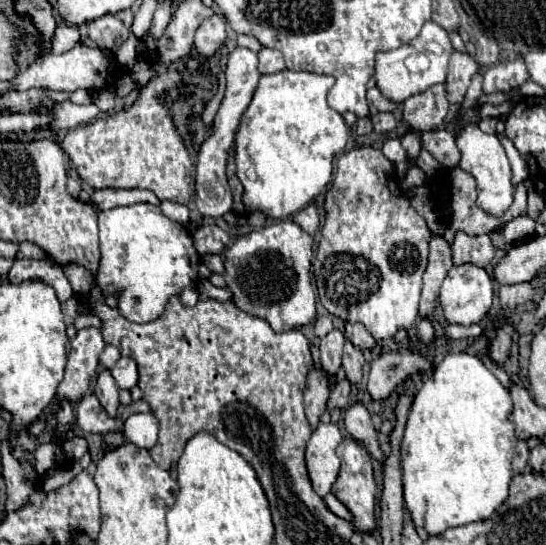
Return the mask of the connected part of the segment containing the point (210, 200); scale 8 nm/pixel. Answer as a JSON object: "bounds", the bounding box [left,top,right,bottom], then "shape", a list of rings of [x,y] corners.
{"bounds":[196,46,258,218],"shape":[[[236,46],[236,50],[228,56],[228,66],[226,66],[226,94],[220,104],[218,114],[214,116],[214,126],[212,134],[208,140],[200,146],[200,156],[198,156],[198,166],[196,166],[196,206],[204,216],[212,218],[222,218],[226,212],[232,210],[232,192],[228,186],[226,178],[226,160],[228,160],[228,150],[234,142],[234,134],[238,130],[240,118],[244,110],[248,108],[252,94],[258,86],[258,54]]]}

